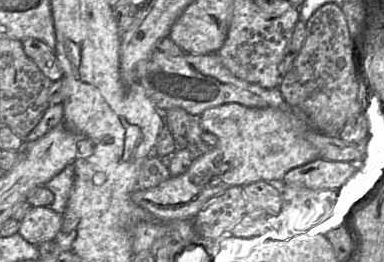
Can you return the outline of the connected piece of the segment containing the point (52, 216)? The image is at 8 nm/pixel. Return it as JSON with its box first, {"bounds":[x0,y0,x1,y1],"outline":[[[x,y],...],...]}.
{"bounds":[19,207,62,246],"outline":[[[33,207],[21,221],[19,234],[38,246],[55,240],[62,229],[62,216],[49,207]]]}

